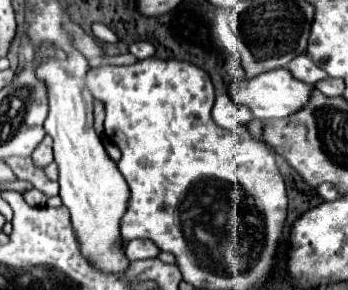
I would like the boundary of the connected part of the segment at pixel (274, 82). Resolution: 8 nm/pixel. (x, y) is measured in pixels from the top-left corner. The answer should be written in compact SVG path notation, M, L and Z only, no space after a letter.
M280 67L274 71L260 73L252 79L234 79L230 95L238 105L248 107L256 119L278 119L300 111L308 103L312 89L314 89L312 85L304 85L302 81L296 81L292 73L288 73L288 69Z

